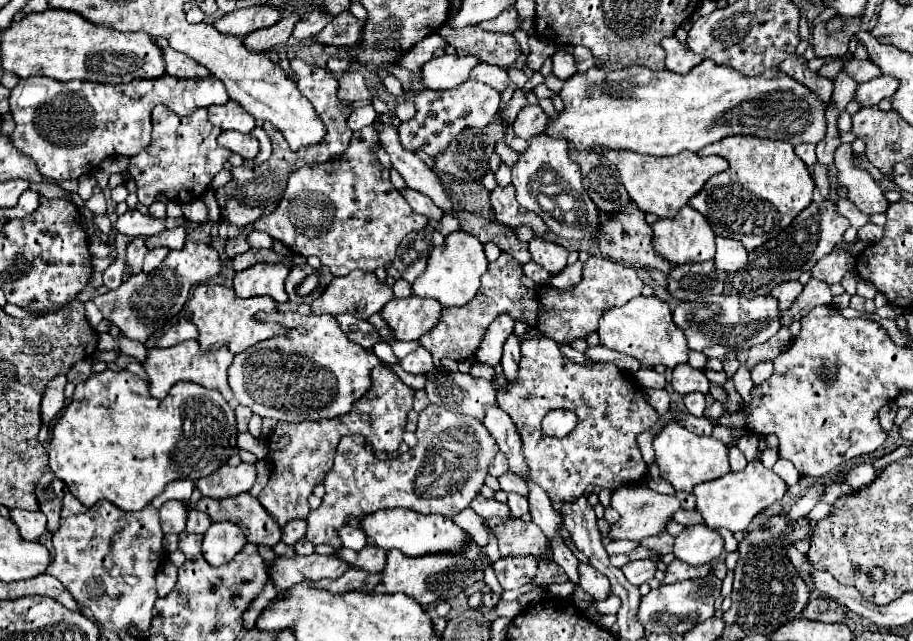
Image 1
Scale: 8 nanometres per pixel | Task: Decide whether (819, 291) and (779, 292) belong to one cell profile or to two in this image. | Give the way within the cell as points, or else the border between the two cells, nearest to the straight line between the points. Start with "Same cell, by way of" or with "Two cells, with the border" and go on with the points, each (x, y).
Two cells, with the border (783, 312), (785, 310), (788, 310), (793, 305), (793, 302), (797, 300), (799, 294), (801, 294), (801, 292), (803, 291), (804, 285)

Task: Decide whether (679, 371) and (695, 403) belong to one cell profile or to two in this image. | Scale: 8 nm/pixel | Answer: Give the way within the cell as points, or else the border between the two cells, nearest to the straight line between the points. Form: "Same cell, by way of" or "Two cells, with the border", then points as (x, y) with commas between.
Two cells, with the border (683, 397), (685, 397), (687, 394), (692, 394), (693, 392), (701, 392), (701, 394), (705, 395)

